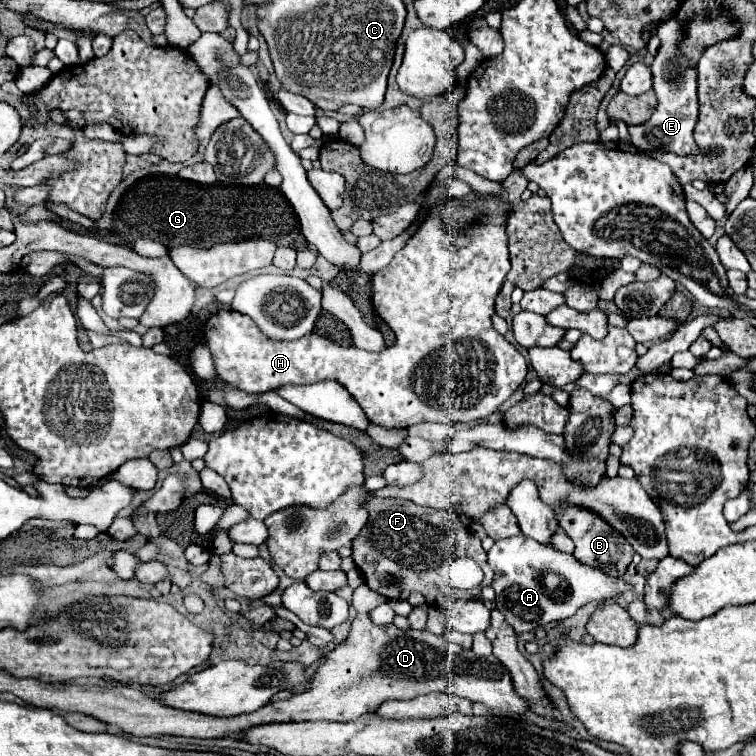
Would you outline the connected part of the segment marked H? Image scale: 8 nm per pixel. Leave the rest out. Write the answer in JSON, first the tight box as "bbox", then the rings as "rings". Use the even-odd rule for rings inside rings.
{"bbox":[204,192,528,428],"rings":[[[472,192],[472,194],[468,194],[460,199],[448,197],[446,200],[438,202],[438,204],[432,208],[430,216],[424,220],[424,224],[418,228],[418,232],[416,232],[416,234],[408,240],[408,244],[392,258],[392,262],[390,262],[386,268],[382,268],[380,272],[374,274],[374,278],[372,278],[372,284],[374,284],[372,302],[374,302],[374,308],[376,308],[376,312],[380,314],[380,318],[382,318],[382,320],[392,328],[392,332],[396,334],[396,344],[394,344],[394,346],[384,348],[382,352],[374,354],[374,352],[364,352],[364,350],[360,350],[360,348],[356,348],[356,346],[348,346],[348,348],[338,346],[338,344],[330,342],[328,338],[324,338],[324,336],[320,336],[320,334],[314,334],[314,332],[312,332],[312,334],[306,334],[306,336],[302,336],[302,338],[298,338],[298,340],[272,340],[272,338],[264,336],[264,334],[260,332],[260,328],[258,328],[254,322],[250,322],[250,318],[248,318],[246,314],[240,314],[240,312],[236,312],[236,310],[220,310],[220,312],[216,312],[214,316],[210,316],[210,318],[206,320],[206,324],[204,324],[204,342],[206,342],[206,346],[208,346],[210,354],[212,354],[214,368],[216,368],[216,376],[218,376],[222,382],[226,382],[226,384],[230,384],[230,386],[234,386],[234,388],[238,388],[238,390],[244,390],[244,392],[248,392],[248,394],[270,392],[270,390],[276,390],[276,388],[286,386],[286,384],[314,384],[314,382],[322,382],[322,380],[336,380],[336,382],[340,382],[344,388],[348,388],[348,392],[354,396],[354,400],[356,400],[356,402],[360,404],[360,408],[364,410],[366,418],[368,418],[372,424],[382,426],[382,428],[408,428],[408,426],[414,426],[414,424],[418,424],[418,422],[450,422],[450,424],[458,424],[458,422],[476,422],[476,420],[486,418],[486,416],[492,414],[504,400],[510,398],[510,394],[524,382],[526,370],[528,370],[524,356],[522,356],[502,334],[498,334],[498,332],[494,330],[492,320],[490,320],[492,314],[494,314],[494,300],[496,300],[496,294],[500,292],[502,282],[504,282],[504,278],[506,278],[506,274],[508,274],[508,270],[510,270],[508,246],[506,246],[506,222],[510,215],[511,208],[508,204],[497,200],[498,198],[492,198],[489,195],[486,196],[479,192]],[[450,199],[452,199],[453,202],[454,200],[460,202],[460,204],[467,204],[471,202],[471,200],[482,201],[482,204],[484,204],[482,220],[480,220],[476,226],[468,228],[466,232],[460,232],[460,236],[456,236],[456,238],[448,236],[446,230],[442,230],[442,218],[438,218],[438,210],[442,210],[442,206]]]}

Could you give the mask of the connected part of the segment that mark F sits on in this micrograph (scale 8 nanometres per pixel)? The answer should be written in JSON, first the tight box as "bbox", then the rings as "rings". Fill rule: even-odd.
{"bbox":[352,498,492,608],"rings":[[[372,498],[368,502],[368,514],[370,514],[370,518],[368,518],[366,526],[354,538],[352,558],[356,562],[356,568],[362,572],[364,582],[372,590],[376,590],[378,594],[382,594],[386,598],[402,598],[402,600],[406,600],[412,592],[420,592],[430,606],[446,608],[452,600],[458,600],[458,598],[478,600],[482,588],[492,584],[492,570],[486,564],[486,552],[484,552],[480,540],[470,534],[470,530],[460,522],[460,518],[454,512],[450,512],[450,510],[434,510],[434,508],[420,508],[420,506],[416,506],[414,502],[408,502],[408,500]],[[462,556],[468,556],[468,558],[476,560],[482,566],[484,582],[478,588],[474,588],[472,592],[458,592],[458,598],[454,598],[456,592],[452,588],[442,588],[442,586],[438,586],[434,582],[434,568],[440,568],[442,564],[446,564],[446,562],[450,562],[454,558],[462,558]]]}

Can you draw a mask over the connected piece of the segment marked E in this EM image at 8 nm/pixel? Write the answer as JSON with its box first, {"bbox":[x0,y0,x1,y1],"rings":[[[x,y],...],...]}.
{"bbox":[628,18,711,155],"rings":[[[676,18],[658,26],[656,34],[662,40],[662,48],[654,56],[654,62],[650,68],[654,76],[654,92],[658,98],[658,106],[654,108],[654,114],[650,116],[648,122],[628,128],[632,136],[632,144],[642,152],[662,150],[662,152],[674,152],[677,155],[711,154],[711,151],[701,151],[692,138],[692,130],[698,118],[698,94],[696,94],[698,82],[696,82],[696,70],[690,68],[688,58],[678,48],[682,30]]]}

